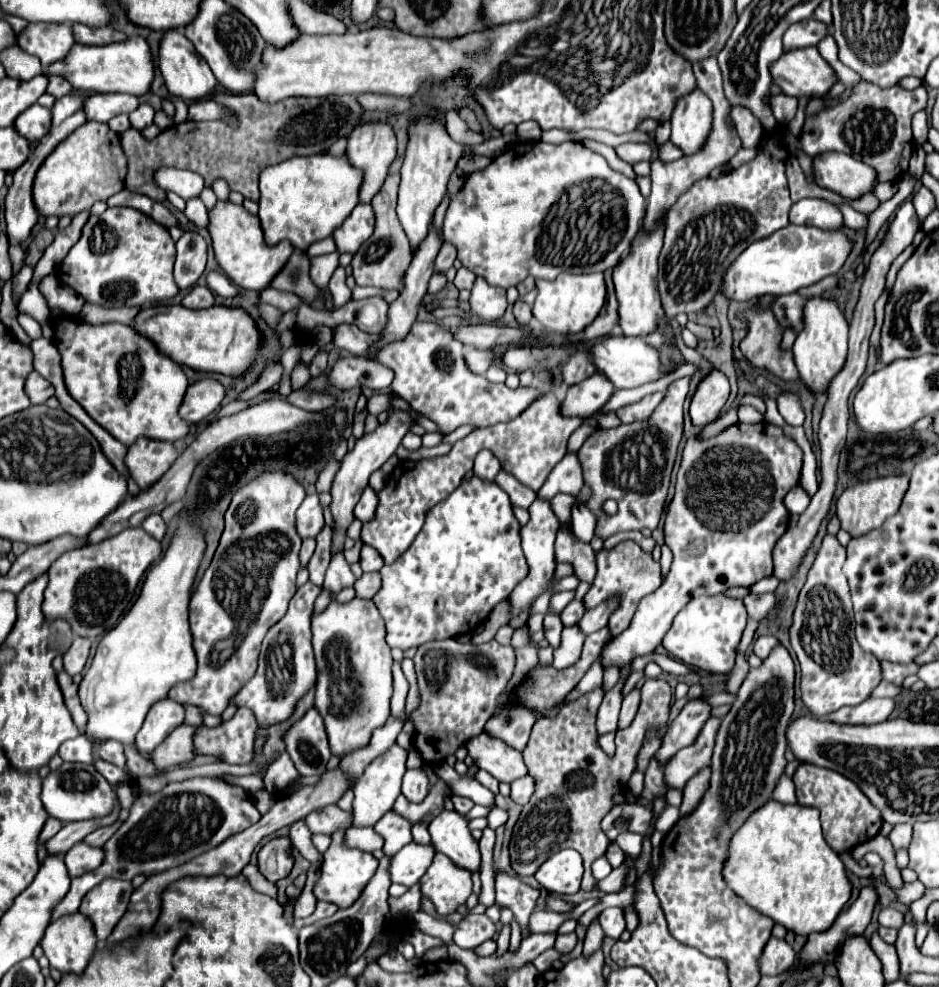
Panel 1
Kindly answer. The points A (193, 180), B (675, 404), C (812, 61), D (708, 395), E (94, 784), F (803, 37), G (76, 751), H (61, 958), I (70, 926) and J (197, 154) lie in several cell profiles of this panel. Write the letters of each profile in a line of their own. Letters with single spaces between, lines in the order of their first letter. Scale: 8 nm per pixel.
A
B
C
D
E
F
G
H I
J

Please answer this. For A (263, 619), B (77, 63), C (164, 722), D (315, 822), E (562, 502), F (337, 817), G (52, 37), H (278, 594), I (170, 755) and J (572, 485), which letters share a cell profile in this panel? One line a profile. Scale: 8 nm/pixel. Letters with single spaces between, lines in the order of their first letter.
A H
B
C
D F
E
G
I
J

